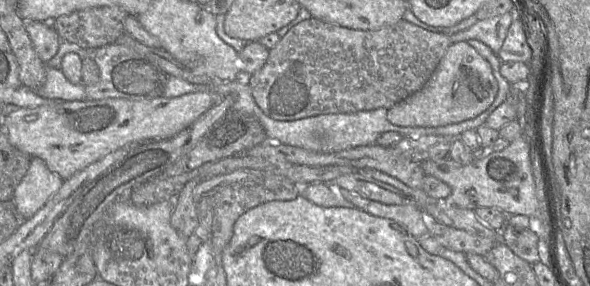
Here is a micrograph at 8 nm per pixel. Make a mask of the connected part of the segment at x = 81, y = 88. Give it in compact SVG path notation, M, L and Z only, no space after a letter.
M47 66L45 83L35 91L46 99L82 101L87 99L85 85L71 83L60 69Z

